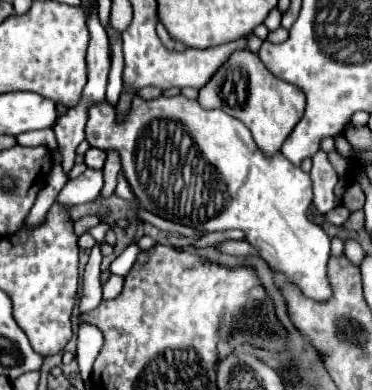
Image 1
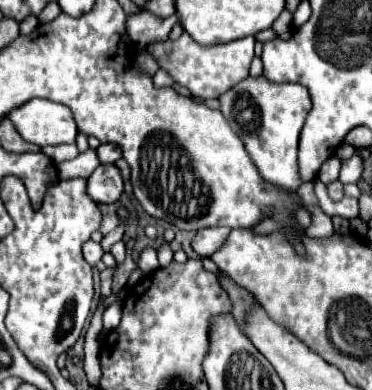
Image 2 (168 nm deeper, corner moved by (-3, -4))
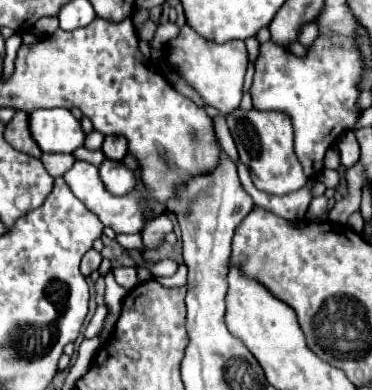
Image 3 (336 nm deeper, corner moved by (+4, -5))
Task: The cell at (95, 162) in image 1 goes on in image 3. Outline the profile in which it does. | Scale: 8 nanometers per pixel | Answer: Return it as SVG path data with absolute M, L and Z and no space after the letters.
M108 135L108 137L104 139L102 151L106 153L108 159L122 161L124 155L128 153L128 141L126 141L126 137L122 137L122 135Z

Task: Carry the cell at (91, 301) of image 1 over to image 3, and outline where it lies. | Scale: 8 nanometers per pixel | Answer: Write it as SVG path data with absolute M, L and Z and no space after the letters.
M76 161L72 165L70 171L64 173L64 179L70 187L70 191L94 213L98 215L98 219L102 221L102 225L110 225L114 229L114 233L140 233L144 223L152 221L154 219L154 213L152 213L152 207L148 203L148 199L140 193L140 191L130 191L126 195L112 195L106 191L100 175L98 175L98 167L92 165L92 163L86 163L86 161Z

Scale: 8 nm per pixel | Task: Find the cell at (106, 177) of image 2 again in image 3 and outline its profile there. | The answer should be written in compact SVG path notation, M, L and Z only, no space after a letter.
M106 159L100 165L100 177L102 177L106 189L110 193L116 193L116 195L128 193L128 191L132 191L136 187L134 173L124 163L120 163L120 161Z

